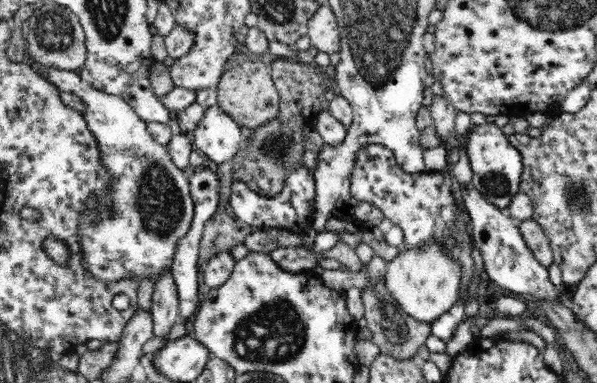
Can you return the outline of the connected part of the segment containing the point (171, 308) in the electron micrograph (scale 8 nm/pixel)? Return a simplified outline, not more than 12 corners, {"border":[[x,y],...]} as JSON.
{"border":[[171,271],[152,294],[152,331],[164,338],[179,317]]}

